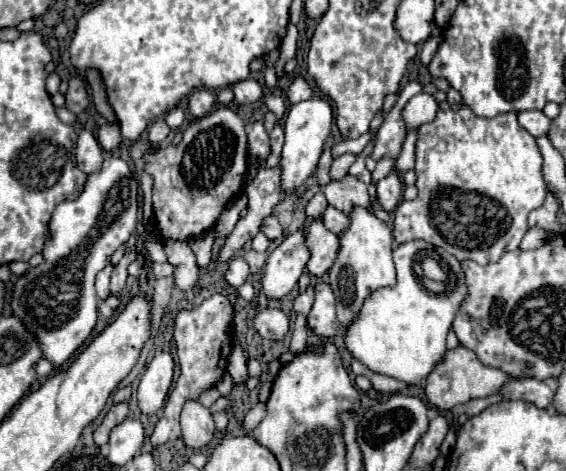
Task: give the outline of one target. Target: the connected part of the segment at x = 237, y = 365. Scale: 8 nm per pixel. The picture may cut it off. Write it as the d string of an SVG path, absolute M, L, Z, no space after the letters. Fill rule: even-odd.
M234 337L234 349L228 359L228 375L232 377L234 385L246 385L248 381L248 371L246 371L246 355L242 347L238 345L238 339Z

